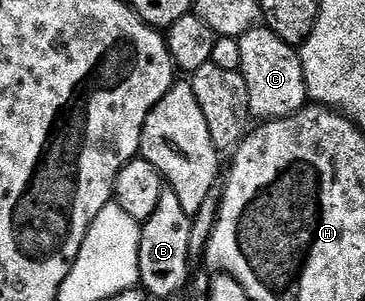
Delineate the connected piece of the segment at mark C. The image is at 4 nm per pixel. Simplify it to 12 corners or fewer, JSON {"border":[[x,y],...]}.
{"border":[[266,25],[239,37],[249,114],[308,105],[296,47]]}

